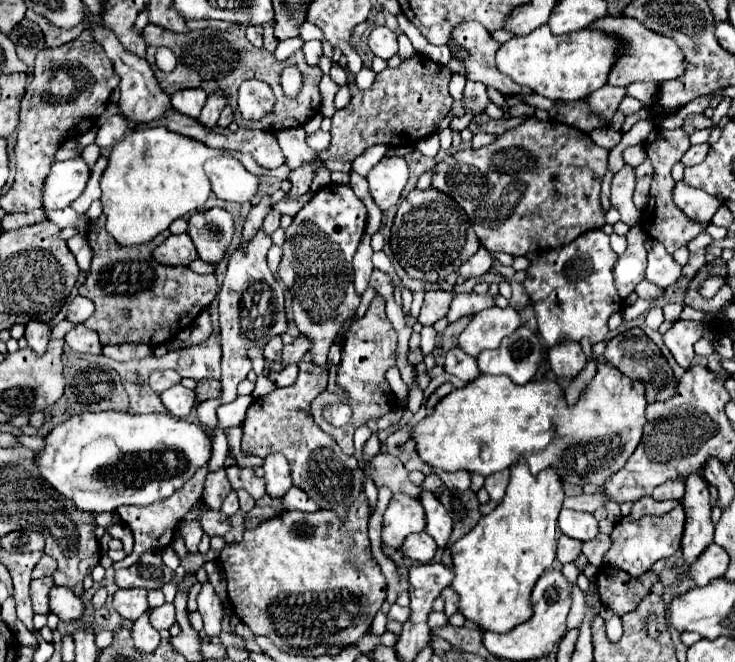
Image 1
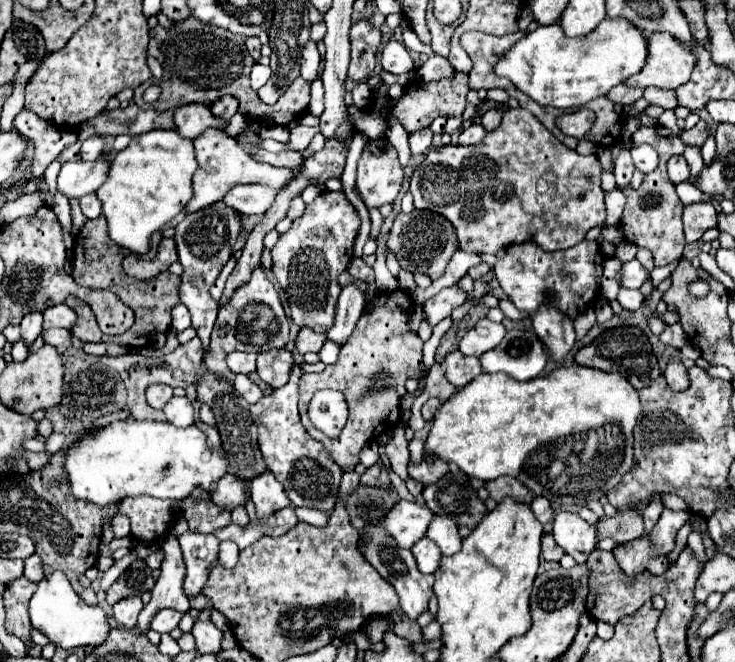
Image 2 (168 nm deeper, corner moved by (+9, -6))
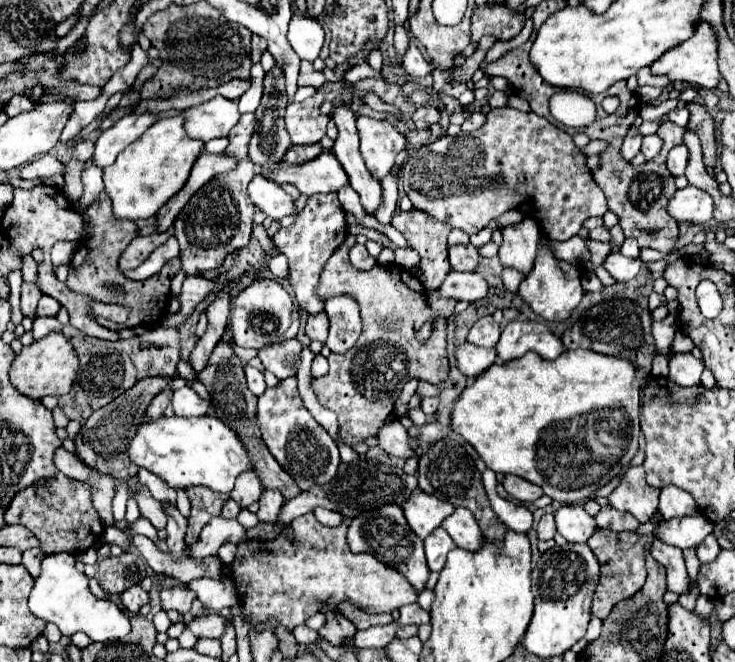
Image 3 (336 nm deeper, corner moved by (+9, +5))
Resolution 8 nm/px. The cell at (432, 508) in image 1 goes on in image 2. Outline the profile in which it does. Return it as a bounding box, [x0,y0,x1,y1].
[427,517,461,555]

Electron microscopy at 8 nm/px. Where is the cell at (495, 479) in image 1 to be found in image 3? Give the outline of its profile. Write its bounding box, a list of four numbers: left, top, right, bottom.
[503,474,543,502]

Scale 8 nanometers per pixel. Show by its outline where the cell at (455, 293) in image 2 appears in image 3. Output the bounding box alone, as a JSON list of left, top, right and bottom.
[439,270,487,302]

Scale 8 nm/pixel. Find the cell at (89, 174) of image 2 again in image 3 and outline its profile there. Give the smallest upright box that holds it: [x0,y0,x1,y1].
[93,114,155,168]

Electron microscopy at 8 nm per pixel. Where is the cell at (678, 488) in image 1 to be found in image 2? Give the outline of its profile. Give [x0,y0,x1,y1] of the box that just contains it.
[643,495,663,535]

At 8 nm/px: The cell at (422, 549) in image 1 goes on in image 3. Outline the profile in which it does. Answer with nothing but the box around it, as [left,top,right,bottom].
[423,528,455,572]

